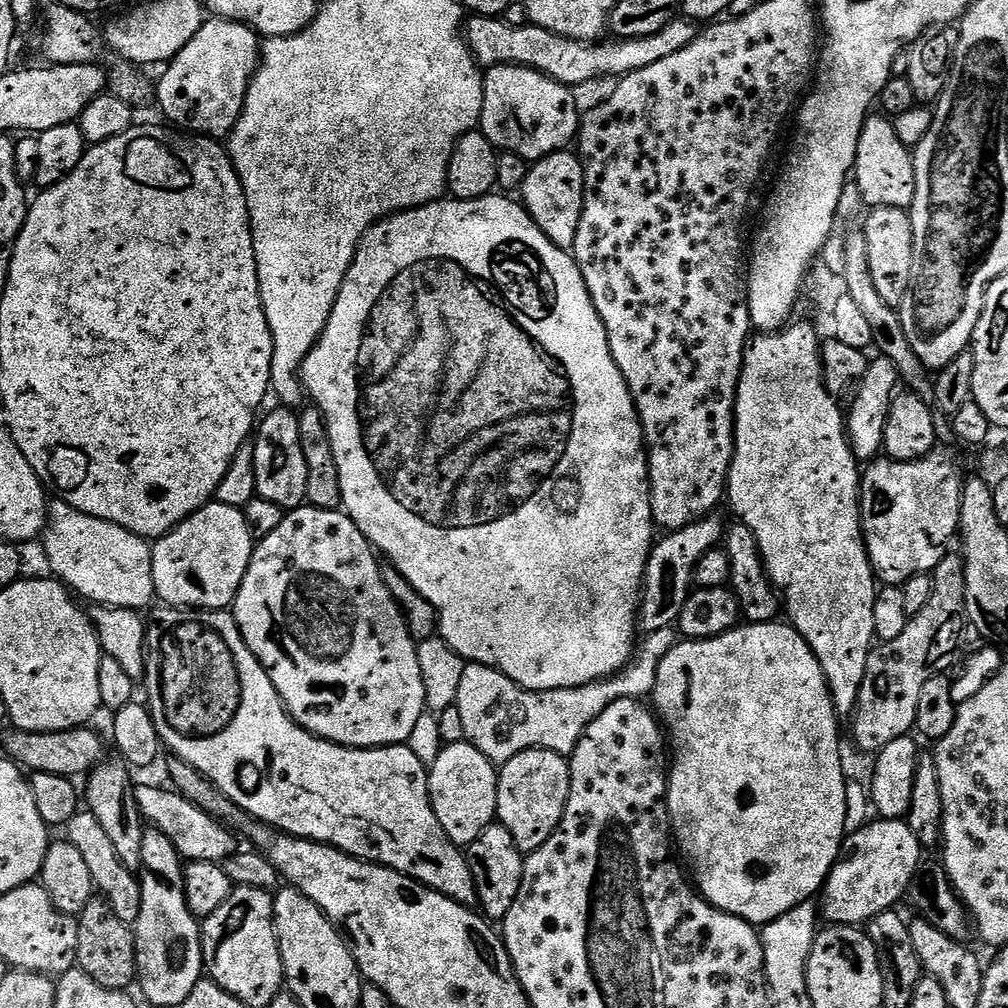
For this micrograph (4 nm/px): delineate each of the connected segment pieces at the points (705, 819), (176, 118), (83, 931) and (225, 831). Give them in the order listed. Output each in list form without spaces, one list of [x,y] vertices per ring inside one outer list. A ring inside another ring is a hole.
[[[773,622],[771,624],[749,624],[741,623],[732,631],[715,636],[709,640],[690,640],[687,638],[681,639],[681,644],[676,644],[668,653],[663,653],[660,656],[660,665],[658,666],[658,678],[655,686],[652,687],[651,703],[656,703],[654,712],[662,721],[663,727],[666,729],[667,735],[670,737],[670,771],[668,774],[668,802],[666,805],[666,816],[670,821],[670,832],[674,837],[675,847],[678,849],[679,855],[684,855],[683,863],[690,869],[691,879],[694,881],[695,887],[698,889],[704,899],[709,900],[718,910],[722,910],[731,916],[737,916],[753,926],[763,926],[770,923],[772,920],[777,920],[778,917],[784,916],[790,910],[797,908],[799,904],[807,904],[813,899],[812,895],[819,893],[825,885],[825,880],[831,874],[831,870],[835,867],[837,861],[841,859],[842,849],[845,847],[846,839],[846,790],[848,789],[849,781],[844,780],[844,760],[840,757],[840,720],[841,717],[836,711],[834,702],[832,701],[832,692],[828,688],[826,682],[826,674],[822,674],[822,666],[818,662],[818,658],[814,654],[814,650],[802,638],[802,634],[798,634],[791,623]]]
[[[205,19],[198,34],[194,34],[194,38],[190,38],[190,42],[186,42],[186,46],[182,46],[182,50],[161,71],[165,72],[160,76],[160,86],[154,98],[160,102],[160,108],[169,120],[165,121],[185,133],[217,142],[231,136],[244,109],[250,82],[256,76],[261,59],[262,40],[251,24],[243,24],[240,20]]]
[[[93,898],[84,908],[78,917],[80,925],[80,950],[78,953],[78,964],[87,976],[99,982],[107,988],[117,990],[128,990],[137,983],[138,967],[136,963],[136,937],[133,929],[122,918],[118,918],[118,914],[112,908],[111,904],[103,898]]]
[[[137,787],[136,801],[145,821],[162,834],[166,834],[170,838],[170,842],[174,842],[174,846],[180,851],[181,857],[185,861],[223,865],[224,861],[229,860],[238,850],[236,836],[231,832],[233,829],[227,823],[221,822],[206,810],[194,806],[194,802],[190,802],[171,787]]]

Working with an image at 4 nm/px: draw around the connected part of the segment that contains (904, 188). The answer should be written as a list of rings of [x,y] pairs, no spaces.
[[[883,114],[869,115],[858,140],[858,154],[854,169],[854,188],[869,209],[902,208],[911,209],[914,202],[913,153],[898,138],[895,123]]]

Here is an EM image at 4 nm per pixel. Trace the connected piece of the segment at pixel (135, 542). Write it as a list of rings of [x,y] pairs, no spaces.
[[[63,502],[57,504],[42,537],[44,552],[48,555],[48,564],[52,567],[51,575],[55,579],[71,589],[77,597],[85,596],[92,601],[90,603],[101,607],[130,608],[133,611],[141,611],[151,600],[157,599],[152,573],[152,544],[149,541],[114,522],[94,518]]]

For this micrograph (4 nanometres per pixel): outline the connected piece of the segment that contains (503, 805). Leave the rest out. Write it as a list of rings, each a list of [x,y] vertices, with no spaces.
[[[531,748],[506,762],[498,772],[499,823],[514,838],[521,852],[537,852],[560,827],[570,794],[570,764],[563,756],[550,750]]]

